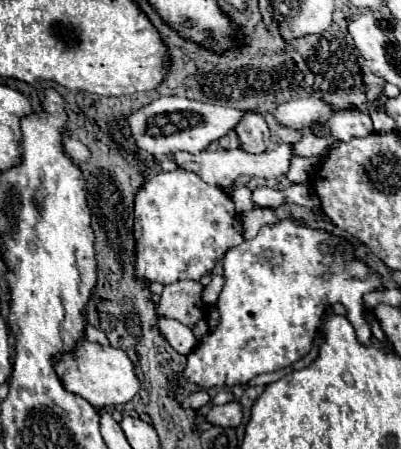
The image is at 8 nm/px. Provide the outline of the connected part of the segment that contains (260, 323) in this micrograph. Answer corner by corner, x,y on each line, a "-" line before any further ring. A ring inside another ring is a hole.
281,219
273,225
259,229
257,237
243,241
241,245
229,249
223,261
225,285
219,295
217,307
221,313
221,323
215,333
209,333
187,357
185,377
199,387
233,387
245,385
255,375
273,373
291,367
295,361
303,359
315,339
321,325
321,315
327,307
341,303
347,311
347,319
355,327
361,345
371,345
371,323
365,317
369,311
363,303
363,295
381,289
381,275
371,271
363,259
357,257
357,249
345,237
329,235
323,229
311,229
301,219

